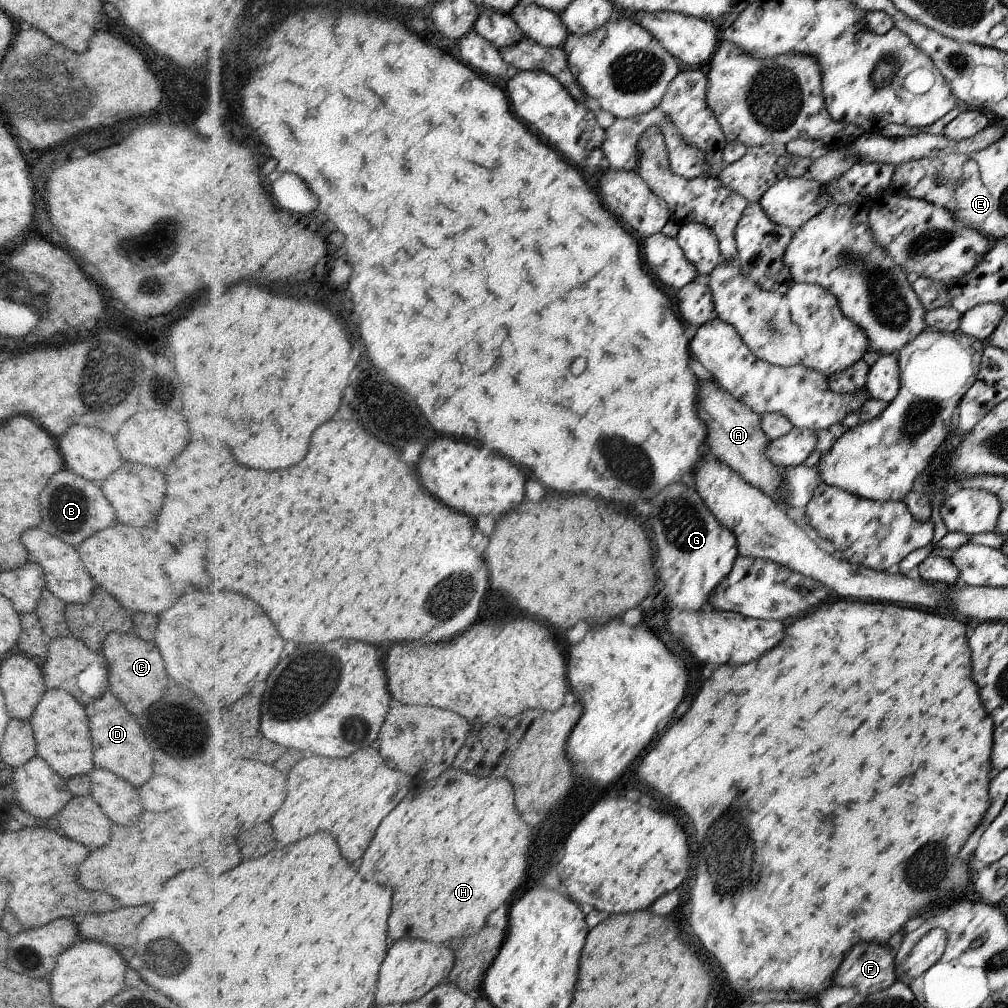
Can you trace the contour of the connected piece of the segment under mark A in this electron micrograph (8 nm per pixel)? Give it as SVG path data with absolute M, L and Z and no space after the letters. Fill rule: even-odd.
M698 380L698 382L700 383L698 410L700 410L701 419L709 429L706 444L710 452L716 456L717 460L726 463L734 472L740 474L748 484L756 486L764 494L776 494L775 502L783 506L781 501L786 496L786 490L784 490L782 474L785 468L776 466L766 456L766 446L770 444L770 438L762 430L761 415L734 398L729 391L720 387L715 381Z

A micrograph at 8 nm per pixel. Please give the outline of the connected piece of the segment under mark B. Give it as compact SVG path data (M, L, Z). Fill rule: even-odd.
M62 469L54 474L42 490L39 501L42 515L39 526L73 547L78 548L97 532L116 524L114 507L103 495L100 485L70 470Z

